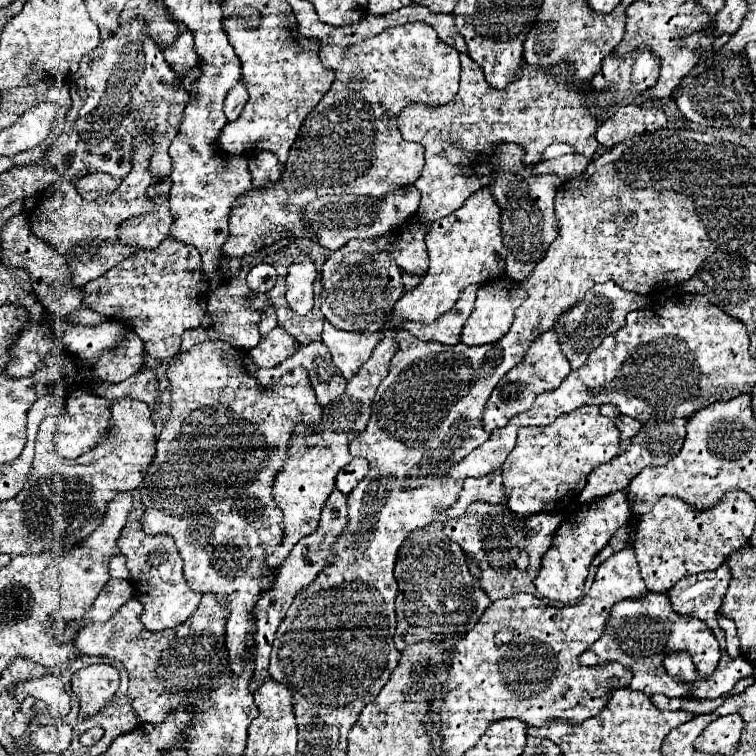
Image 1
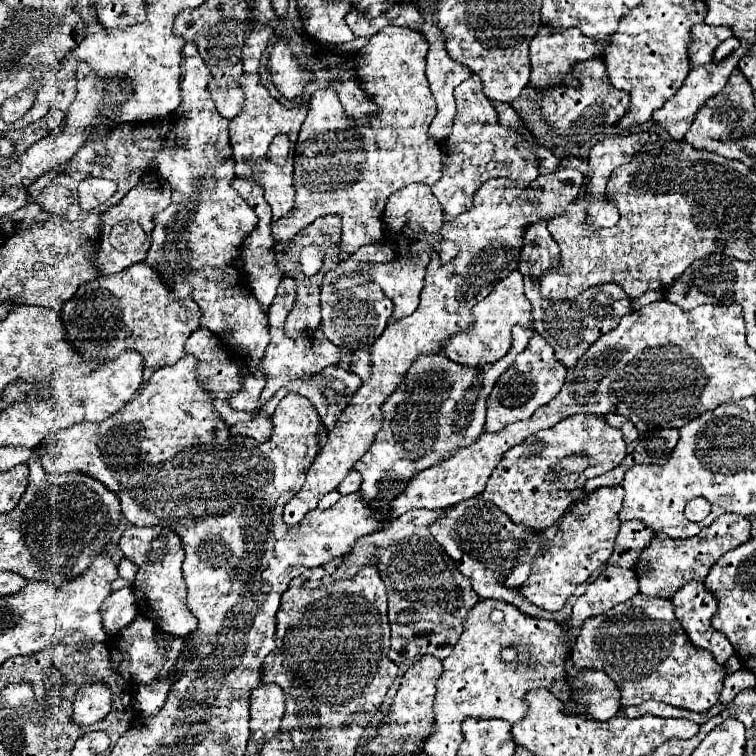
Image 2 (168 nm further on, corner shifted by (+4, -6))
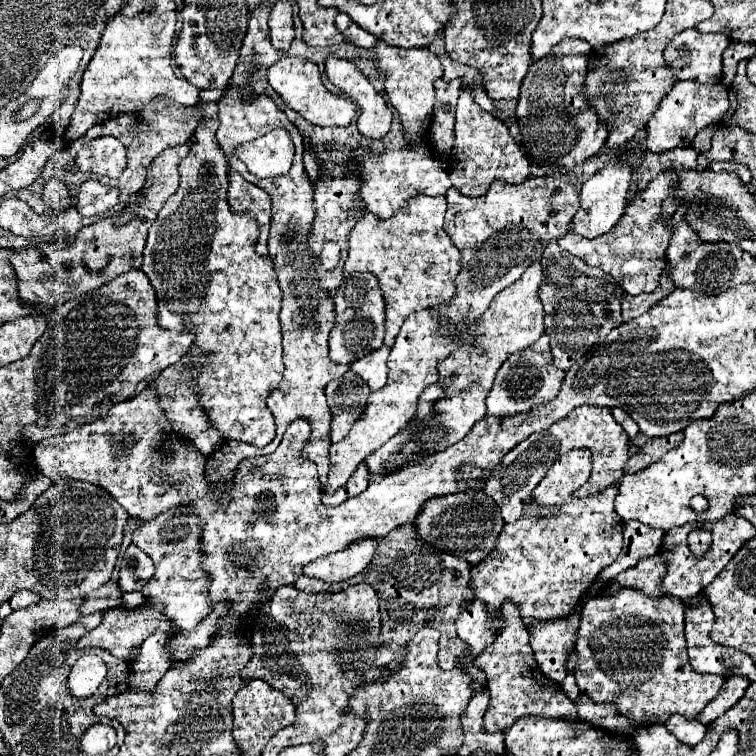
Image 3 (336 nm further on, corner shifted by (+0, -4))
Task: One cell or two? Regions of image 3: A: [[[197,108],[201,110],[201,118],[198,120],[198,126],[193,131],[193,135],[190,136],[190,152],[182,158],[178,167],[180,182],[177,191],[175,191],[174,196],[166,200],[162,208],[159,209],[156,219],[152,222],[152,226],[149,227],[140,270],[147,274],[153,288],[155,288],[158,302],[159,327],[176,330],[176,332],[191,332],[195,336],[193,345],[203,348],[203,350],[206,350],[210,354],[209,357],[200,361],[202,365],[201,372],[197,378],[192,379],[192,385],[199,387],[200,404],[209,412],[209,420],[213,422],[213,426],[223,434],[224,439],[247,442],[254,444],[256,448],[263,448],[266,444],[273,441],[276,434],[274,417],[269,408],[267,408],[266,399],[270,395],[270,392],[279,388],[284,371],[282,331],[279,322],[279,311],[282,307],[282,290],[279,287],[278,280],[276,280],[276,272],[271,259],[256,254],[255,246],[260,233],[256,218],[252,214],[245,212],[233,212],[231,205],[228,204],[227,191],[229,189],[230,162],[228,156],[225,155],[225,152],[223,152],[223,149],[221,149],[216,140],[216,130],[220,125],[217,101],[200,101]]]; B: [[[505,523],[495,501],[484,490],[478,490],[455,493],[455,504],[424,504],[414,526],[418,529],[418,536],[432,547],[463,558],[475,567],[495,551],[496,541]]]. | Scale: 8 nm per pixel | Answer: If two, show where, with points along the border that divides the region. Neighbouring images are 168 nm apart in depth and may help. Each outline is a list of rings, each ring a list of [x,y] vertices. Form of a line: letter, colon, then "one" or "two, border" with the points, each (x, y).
A: one
B: one

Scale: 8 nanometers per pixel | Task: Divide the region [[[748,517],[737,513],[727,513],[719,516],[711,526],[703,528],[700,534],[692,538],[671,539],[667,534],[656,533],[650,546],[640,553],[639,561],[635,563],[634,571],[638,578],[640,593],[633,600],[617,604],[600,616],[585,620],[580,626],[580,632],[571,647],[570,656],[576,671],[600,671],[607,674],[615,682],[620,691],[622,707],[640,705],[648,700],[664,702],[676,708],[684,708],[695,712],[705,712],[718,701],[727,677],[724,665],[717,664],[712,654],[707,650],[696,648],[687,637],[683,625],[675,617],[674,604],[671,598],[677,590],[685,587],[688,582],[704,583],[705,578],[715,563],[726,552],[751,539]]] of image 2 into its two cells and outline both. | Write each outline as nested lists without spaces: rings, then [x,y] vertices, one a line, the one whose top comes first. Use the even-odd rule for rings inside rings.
[[[737,513],[722,514],[713,521],[711,526],[703,528],[700,534],[692,538],[671,539],[667,534],[656,533],[656,536],[651,539],[650,546],[643,549],[639,561],[634,566],[640,593],[671,599],[677,590],[685,587],[688,582],[704,583],[711,568],[719,561],[719,558],[751,538],[748,517]]]
[[[641,593],[635,595],[633,600],[613,606],[600,616],[585,620],[571,647],[570,656],[576,671],[591,670],[607,674],[619,688],[622,707],[655,700],[684,710],[705,712],[718,701],[727,677],[727,669],[717,664],[712,654],[692,645],[683,625],[675,617],[672,600]]]

